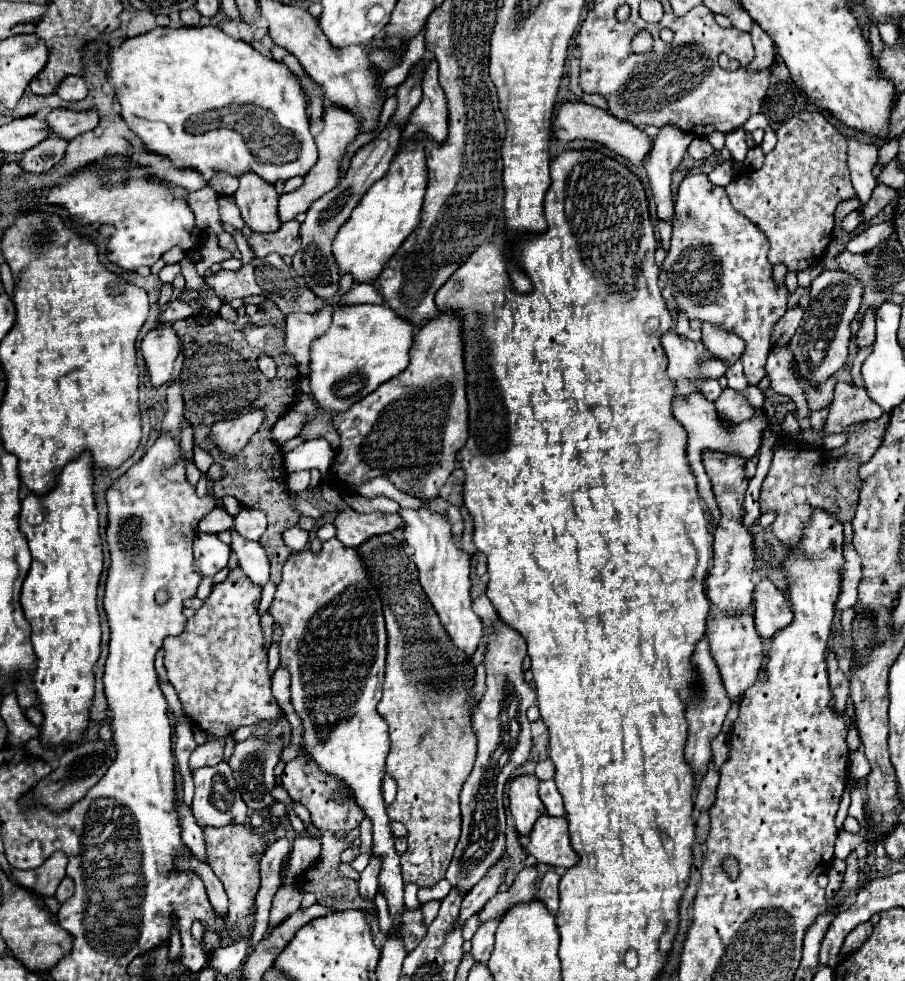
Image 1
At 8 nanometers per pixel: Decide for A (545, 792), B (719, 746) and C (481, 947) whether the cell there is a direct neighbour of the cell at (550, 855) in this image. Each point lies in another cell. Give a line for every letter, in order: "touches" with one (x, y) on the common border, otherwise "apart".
A: touches (554, 816)
B: apart
C: apart

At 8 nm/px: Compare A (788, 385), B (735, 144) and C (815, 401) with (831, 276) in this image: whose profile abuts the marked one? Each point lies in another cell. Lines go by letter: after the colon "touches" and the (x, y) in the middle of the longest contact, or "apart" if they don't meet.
A: touches (793, 361)
B: apart
C: touches (812, 384)

